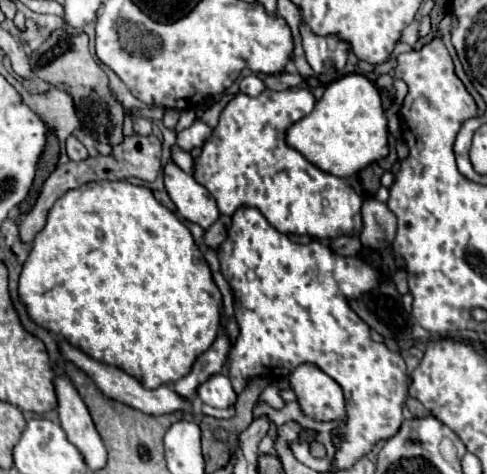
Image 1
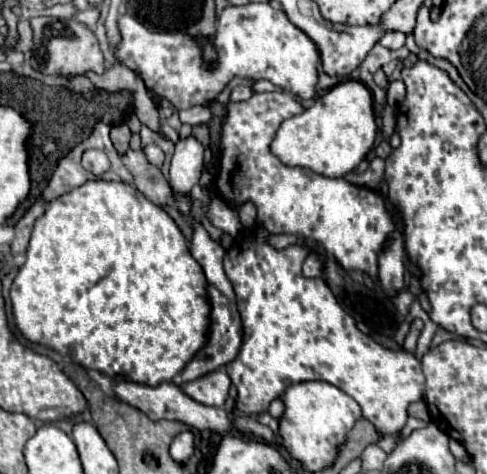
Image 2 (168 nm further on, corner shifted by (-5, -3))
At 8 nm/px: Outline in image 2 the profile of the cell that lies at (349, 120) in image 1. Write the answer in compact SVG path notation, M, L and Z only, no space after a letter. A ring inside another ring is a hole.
M345 80L323 94L311 108L287 118L271 144L271 152L287 166L303 166L329 178L341 178L353 172L373 148L377 138L377 122L373 112L373 96L363 82Z

